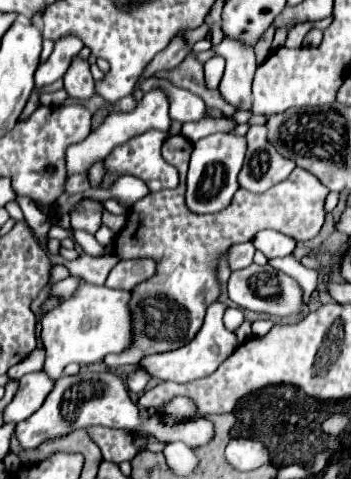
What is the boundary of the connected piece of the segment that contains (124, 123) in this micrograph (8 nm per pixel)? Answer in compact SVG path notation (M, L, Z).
M151 90L143 96L143 100L137 104L137 108L133 112L129 112L129 114L111 114L107 118L107 122L103 122L97 130L93 130L83 142L69 146L69 150L67 150L67 172L69 174L75 174L75 172L83 174L95 162L105 160L111 154L113 146L119 146L121 142L127 142L129 138L133 138L137 134L143 134L145 130L151 130L151 128L167 132L169 126L171 126L171 118L169 118L167 96L161 90Z

